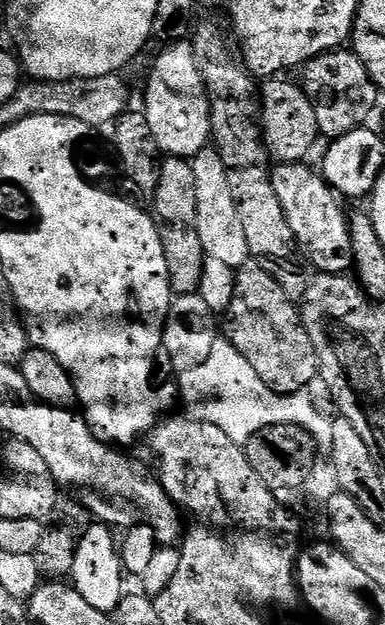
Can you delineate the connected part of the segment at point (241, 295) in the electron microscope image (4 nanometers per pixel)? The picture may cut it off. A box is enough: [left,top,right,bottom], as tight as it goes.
[225,265,320,395]

